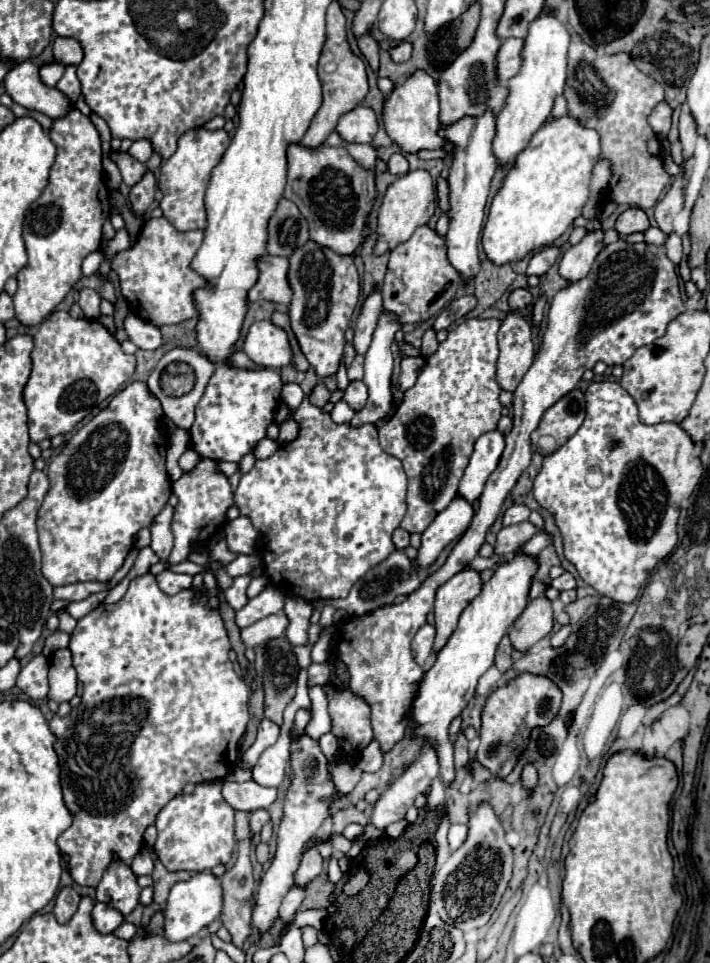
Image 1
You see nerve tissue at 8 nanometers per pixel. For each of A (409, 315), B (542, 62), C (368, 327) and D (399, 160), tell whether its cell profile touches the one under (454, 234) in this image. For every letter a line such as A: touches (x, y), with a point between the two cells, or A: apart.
A: touches (449, 261)
B: touches (493, 141)
C: apart
D: apart

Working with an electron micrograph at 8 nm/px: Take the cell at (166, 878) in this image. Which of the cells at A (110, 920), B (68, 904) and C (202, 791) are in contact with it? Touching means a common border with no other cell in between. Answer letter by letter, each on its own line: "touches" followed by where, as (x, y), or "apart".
A: apart
B: apart
C: touches (167, 868)

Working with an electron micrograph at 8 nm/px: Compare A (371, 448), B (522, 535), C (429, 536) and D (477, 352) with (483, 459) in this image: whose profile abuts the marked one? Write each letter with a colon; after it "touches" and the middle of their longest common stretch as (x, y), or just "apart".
A: apart
B: apart
C: touches (465, 500)
D: touches (469, 459)

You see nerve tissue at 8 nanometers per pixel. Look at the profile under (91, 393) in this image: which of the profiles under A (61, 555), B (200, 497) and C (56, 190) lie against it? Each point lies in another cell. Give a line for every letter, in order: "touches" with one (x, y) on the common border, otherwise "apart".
A: touches (120, 389)
B: apart
C: touches (45, 317)

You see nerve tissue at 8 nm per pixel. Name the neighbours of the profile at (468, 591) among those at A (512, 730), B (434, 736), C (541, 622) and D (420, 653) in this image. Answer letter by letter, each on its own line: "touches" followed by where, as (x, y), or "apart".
A: apart
B: touches (458, 620)
C: apart
D: touches (433, 640)

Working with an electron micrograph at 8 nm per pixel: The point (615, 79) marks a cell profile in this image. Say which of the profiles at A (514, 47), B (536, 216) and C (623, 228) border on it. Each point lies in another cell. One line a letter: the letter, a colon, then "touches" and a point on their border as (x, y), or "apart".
A: apart
B: touches (589, 128)
C: touches (637, 208)

